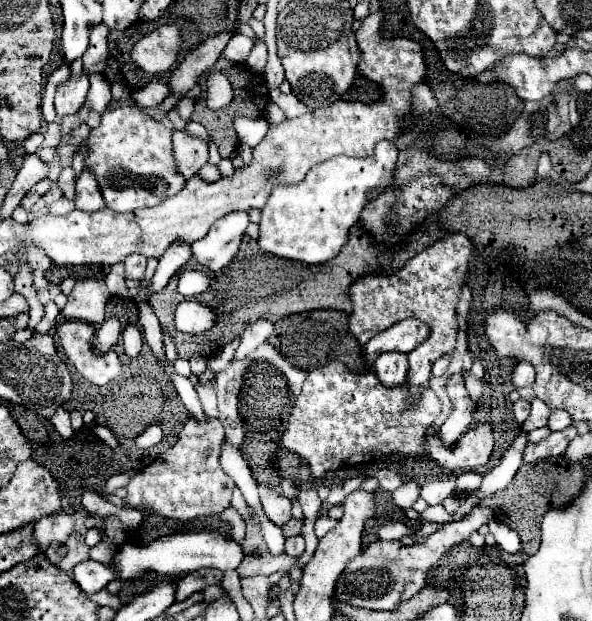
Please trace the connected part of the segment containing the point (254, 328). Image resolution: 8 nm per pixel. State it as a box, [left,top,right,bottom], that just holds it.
[232,320,274,362]

